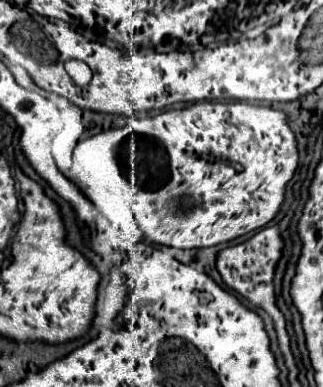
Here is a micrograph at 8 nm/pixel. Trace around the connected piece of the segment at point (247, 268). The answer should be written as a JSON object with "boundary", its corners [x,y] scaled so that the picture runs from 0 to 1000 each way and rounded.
{"boundary":[[[814,589],[796,605],[783,605],[771,620],[709,636],[672,656],[672,698],[697,729],[703,744],[740,755],[752,770],[765,770],[783,791],[802,791],[814,801],[833,801],[839,786],[851,786],[845,760],[845,698],[870,661],[876,620],[864,610],[858,589]]]}

